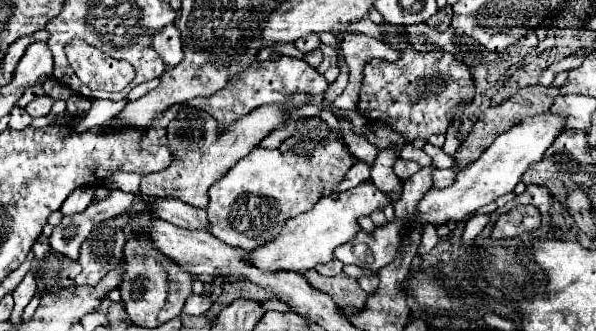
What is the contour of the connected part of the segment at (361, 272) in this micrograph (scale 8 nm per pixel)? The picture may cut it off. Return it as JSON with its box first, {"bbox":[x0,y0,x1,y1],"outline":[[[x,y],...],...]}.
{"bbox":[343,265,377,279],"outline":[[[344,265],[343,273],[355,279],[359,279],[363,276],[377,276],[377,272],[369,270],[367,268],[359,268],[355,265]]]}

